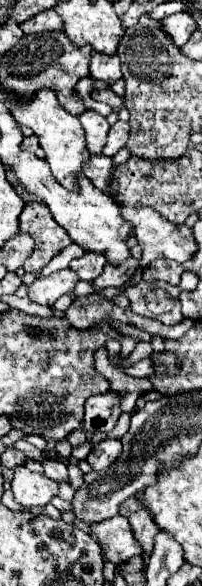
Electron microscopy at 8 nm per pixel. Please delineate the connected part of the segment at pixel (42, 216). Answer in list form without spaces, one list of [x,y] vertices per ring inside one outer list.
[[[38,200],[28,202],[28,206],[22,210],[20,230],[32,234],[36,242],[32,256],[24,262],[26,272],[42,270],[52,260],[54,254],[58,254],[62,248],[72,244],[66,230],[58,226],[50,210],[46,210],[46,206]]]

